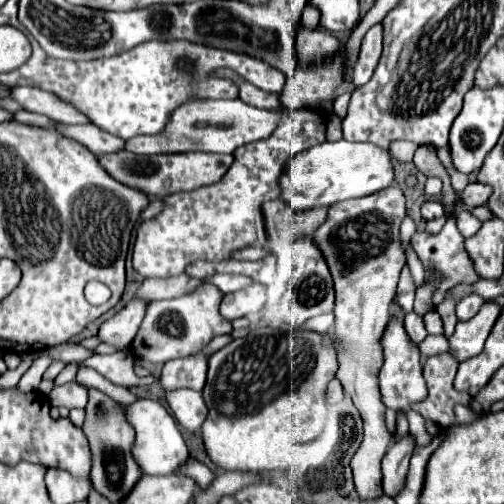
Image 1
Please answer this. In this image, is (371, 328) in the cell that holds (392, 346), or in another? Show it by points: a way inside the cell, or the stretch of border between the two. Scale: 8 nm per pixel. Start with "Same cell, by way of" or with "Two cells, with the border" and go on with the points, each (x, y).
Two cells, with the border (386, 408), (381, 399), (378, 372), (383, 364), (381, 337), (384, 336), (385, 327), (388, 325), (392, 315), (393, 303), (395, 303)

